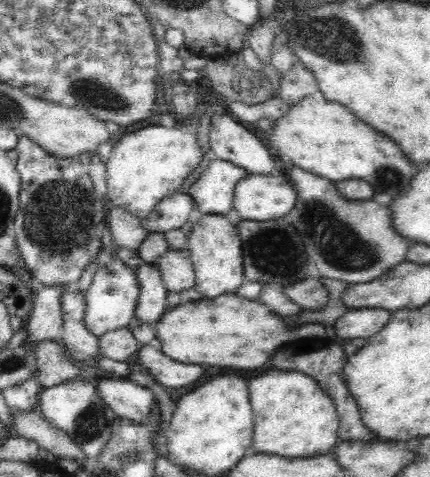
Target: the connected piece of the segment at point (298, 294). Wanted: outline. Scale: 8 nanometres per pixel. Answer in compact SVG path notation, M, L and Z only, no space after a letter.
M304 278L282 291L304 311L322 310L328 304L328 289L320 279Z

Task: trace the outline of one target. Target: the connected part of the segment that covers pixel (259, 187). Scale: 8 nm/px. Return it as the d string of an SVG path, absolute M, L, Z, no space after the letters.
M280 173L249 174L234 188L233 208L242 220L276 220L296 204L296 189Z

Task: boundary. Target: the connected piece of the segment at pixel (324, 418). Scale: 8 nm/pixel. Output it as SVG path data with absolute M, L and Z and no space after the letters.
M268 370L248 382L253 410L253 438L250 451L284 458L326 455L340 441L339 416L334 401L314 378L292 370Z

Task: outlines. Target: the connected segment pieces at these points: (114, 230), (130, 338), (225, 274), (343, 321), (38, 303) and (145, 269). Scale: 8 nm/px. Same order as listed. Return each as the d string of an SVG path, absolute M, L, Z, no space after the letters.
M110 206L106 214L115 246L137 251L148 231L142 226L141 219L119 206Z
M128 327L108 331L98 337L98 349L105 360L112 358L118 362L131 362L140 347L141 344Z
M202 215L193 223L188 234L188 246L192 264L195 270L194 289L200 292L202 298L213 299L226 293L236 293L244 278L242 262L242 239L236 229L236 223L230 222L225 215Z
M382 308L347 309L346 314L336 320L334 329L340 338L370 338L380 332L388 320L392 320L392 311Z
M45 285L33 297L33 310L23 324L27 330L24 347L35 351L35 346L43 340L60 340L63 328L62 294L73 289L66 285Z
M156 262L140 264L134 267L134 271L140 283L135 316L142 324L154 324L167 312L166 296L169 290L162 282Z

